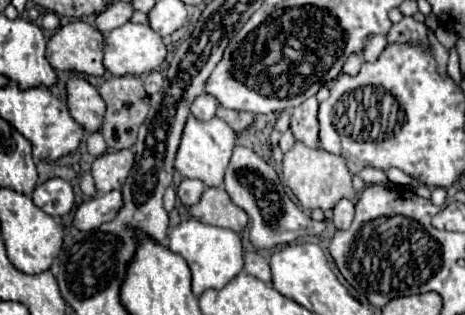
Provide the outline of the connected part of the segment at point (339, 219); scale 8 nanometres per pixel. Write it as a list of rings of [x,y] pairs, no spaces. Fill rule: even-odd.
[[[344,198],[334,206],[332,212],[334,212],[332,222],[334,222],[336,230],[348,230],[352,224],[352,218],[354,218],[354,204]]]

